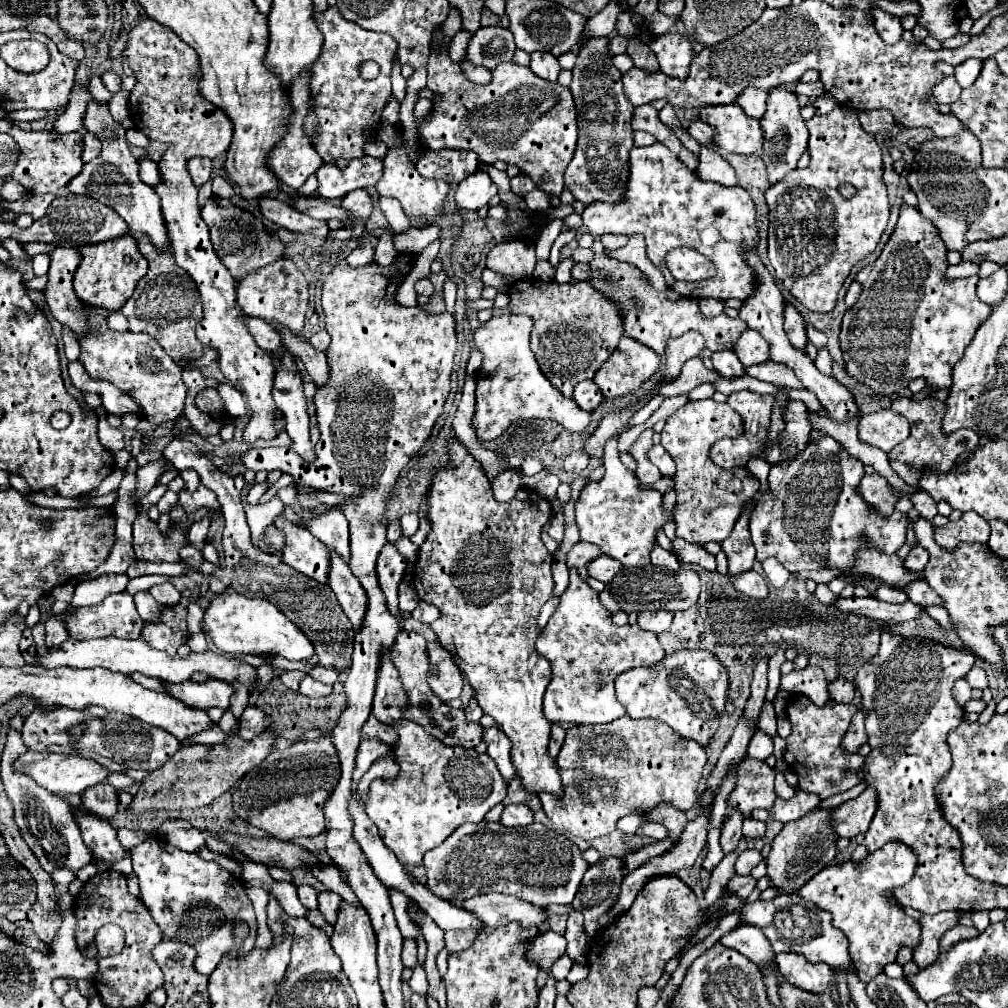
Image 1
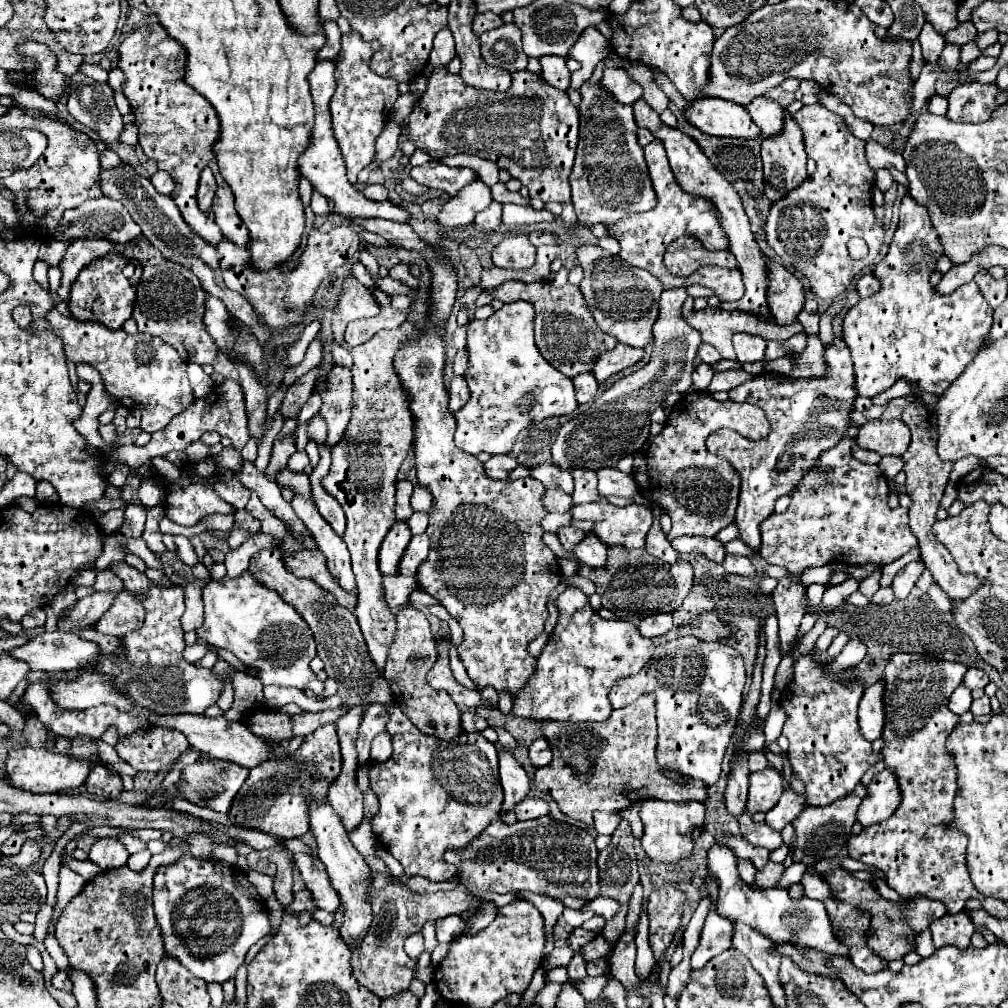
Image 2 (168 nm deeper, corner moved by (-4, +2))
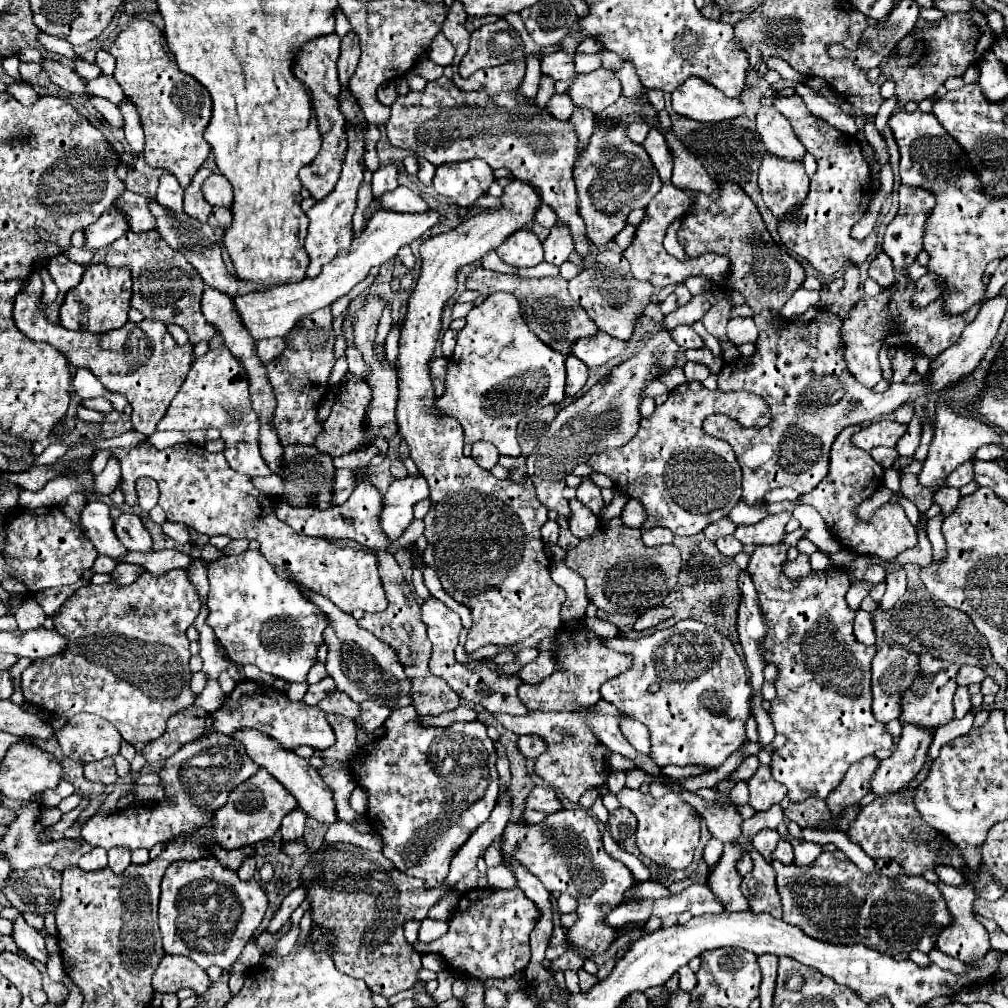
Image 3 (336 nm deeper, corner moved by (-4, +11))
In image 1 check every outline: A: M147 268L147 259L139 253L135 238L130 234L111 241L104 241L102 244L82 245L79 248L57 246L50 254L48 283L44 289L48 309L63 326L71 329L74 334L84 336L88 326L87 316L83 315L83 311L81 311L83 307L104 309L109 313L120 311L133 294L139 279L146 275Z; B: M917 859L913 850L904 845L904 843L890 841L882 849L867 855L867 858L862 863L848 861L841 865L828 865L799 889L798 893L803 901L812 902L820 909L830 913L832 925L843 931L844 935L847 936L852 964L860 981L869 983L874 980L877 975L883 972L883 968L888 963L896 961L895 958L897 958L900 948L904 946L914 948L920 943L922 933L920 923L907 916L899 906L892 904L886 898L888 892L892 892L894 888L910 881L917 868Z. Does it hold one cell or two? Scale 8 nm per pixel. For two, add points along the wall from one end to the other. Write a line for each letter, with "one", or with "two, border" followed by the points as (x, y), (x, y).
A: two, border (78, 248), (81, 257), (73, 270), (72, 286), (74, 294), (84, 306)
B: one

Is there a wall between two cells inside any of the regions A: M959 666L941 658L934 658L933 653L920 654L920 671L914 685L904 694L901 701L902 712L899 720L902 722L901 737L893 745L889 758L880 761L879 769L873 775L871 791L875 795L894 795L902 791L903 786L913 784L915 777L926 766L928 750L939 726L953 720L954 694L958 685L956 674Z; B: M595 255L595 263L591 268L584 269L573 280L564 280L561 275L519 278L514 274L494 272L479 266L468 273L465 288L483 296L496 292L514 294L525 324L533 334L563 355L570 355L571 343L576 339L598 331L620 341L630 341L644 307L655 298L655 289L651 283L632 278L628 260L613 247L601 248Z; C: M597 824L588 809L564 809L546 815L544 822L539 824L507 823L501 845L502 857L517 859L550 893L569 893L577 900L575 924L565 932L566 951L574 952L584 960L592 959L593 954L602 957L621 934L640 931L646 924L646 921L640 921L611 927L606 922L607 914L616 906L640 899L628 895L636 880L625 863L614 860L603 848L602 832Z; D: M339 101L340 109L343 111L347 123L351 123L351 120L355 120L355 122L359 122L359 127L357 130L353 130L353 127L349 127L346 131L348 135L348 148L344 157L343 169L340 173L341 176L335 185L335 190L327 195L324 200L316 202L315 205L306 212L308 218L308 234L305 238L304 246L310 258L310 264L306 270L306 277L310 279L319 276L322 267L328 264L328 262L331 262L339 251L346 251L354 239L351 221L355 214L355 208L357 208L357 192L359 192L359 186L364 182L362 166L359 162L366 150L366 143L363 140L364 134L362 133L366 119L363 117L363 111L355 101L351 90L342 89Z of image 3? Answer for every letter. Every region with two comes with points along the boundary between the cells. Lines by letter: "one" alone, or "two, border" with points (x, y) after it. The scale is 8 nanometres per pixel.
A: two, border (902, 723), (906, 721), (916, 722), (919, 725), (935, 729)
B: two, border (568, 281), (568, 293), (590, 317), (598, 330)
C: one
D: one

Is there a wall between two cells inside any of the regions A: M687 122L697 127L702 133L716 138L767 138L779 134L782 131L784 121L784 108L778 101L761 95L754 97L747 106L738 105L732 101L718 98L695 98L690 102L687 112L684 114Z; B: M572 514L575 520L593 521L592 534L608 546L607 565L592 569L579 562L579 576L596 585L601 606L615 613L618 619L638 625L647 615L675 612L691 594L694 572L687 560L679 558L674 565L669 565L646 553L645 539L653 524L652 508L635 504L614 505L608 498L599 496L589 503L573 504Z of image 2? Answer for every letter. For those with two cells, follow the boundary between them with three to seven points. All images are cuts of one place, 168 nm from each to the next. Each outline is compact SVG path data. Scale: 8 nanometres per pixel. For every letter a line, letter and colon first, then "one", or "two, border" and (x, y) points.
A: two, border (746, 106), (746, 111), (760, 131), (760, 137)
B: two, border (608, 547), (618, 545), (622, 549), (627, 550), (645, 550)

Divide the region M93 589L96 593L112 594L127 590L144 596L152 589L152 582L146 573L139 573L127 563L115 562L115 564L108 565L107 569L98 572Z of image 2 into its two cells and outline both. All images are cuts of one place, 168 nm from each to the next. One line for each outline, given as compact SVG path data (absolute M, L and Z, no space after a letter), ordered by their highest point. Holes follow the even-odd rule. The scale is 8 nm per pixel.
M115 562L108 565L108 569L123 580L125 590L131 591L136 595L144 596L152 589L152 582L149 580L146 573L139 573L137 569L127 565L124 562Z
M107 568L98 572L93 589L96 593L118 594L120 591L125 590L125 585L123 580L120 580L113 571Z

